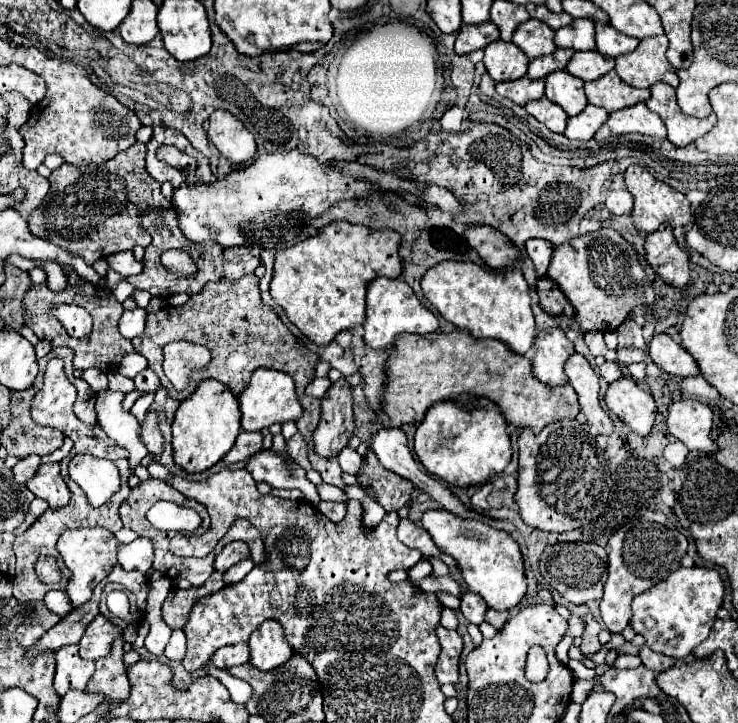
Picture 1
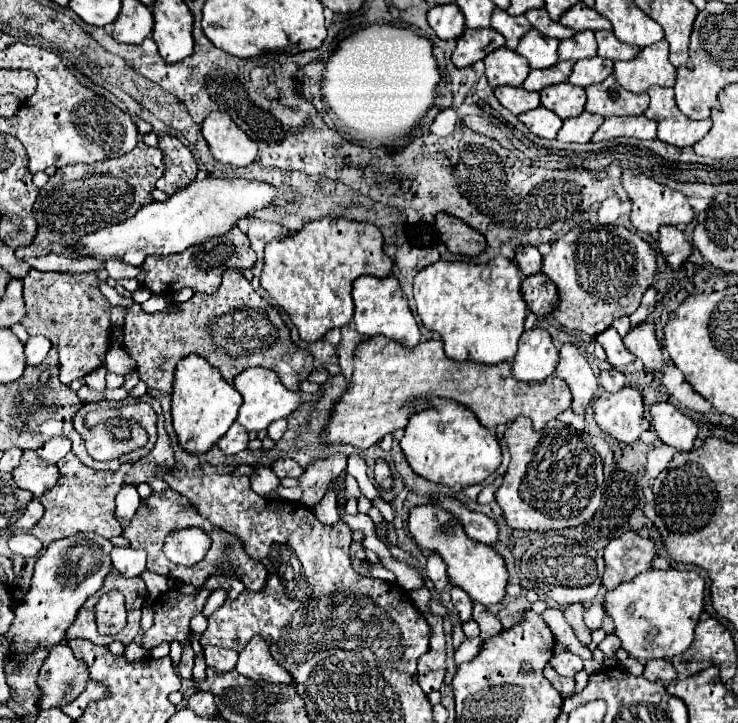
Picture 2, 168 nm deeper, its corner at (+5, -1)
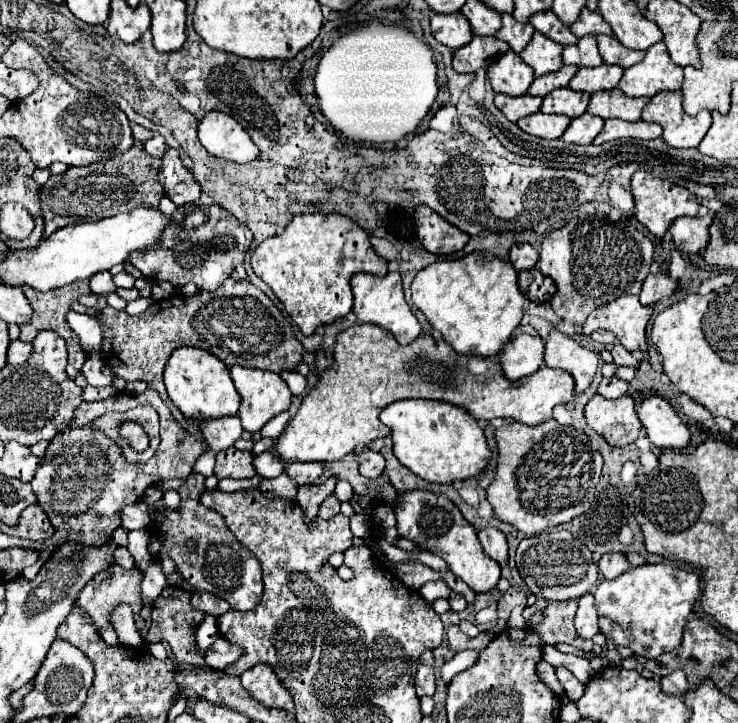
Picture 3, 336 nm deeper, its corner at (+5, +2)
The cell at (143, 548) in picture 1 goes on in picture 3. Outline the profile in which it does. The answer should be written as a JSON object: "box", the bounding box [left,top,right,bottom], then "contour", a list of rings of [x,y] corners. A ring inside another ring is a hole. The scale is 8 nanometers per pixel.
{"box":[114,547,134,569],"contour":[[[116,547],[114,551],[114,563],[124,567],[124,569],[134,569],[134,557],[126,547]]]}

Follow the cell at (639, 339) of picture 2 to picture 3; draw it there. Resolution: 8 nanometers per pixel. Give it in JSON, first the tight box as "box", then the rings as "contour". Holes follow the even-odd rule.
{"box":[584,295,652,351],"contour":[[[622,295],[606,305],[600,305],[584,321],[584,333],[606,329],[612,331],[628,351],[646,351],[644,329],[650,321],[652,309],[644,307],[636,295]]]}

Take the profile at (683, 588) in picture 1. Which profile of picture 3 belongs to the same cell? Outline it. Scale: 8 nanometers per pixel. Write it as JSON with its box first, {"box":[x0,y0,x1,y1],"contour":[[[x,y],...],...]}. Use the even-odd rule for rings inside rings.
{"box":[594,565,700,659],"contour":[[[640,565],[612,581],[602,581],[594,589],[594,605],[598,609],[600,633],[610,637],[614,645],[630,647],[636,657],[654,659],[674,651],[682,643],[682,629],[700,595],[698,575],[672,565]]]}

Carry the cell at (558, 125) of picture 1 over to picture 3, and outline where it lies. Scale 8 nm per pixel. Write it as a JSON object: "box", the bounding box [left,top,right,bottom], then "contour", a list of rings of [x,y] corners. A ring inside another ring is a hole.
{"box":[518,113,570,139],"contour":[[[534,113],[530,117],[524,117],[518,121],[518,127],[534,137],[542,139],[558,139],[566,127],[570,125],[570,117],[558,117],[558,115],[544,115],[544,113]]]}

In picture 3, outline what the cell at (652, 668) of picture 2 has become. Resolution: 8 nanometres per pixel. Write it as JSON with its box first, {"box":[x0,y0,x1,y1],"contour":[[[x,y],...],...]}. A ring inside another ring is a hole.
{"box":[660,671,690,697],"contour":[[[674,671],[674,673],[666,675],[666,677],[662,677],[660,683],[662,683],[662,691],[664,691],[664,693],[676,695],[676,697],[684,695],[684,693],[690,689],[690,685],[688,685],[688,681],[686,681],[686,675],[684,675],[682,671]]]}

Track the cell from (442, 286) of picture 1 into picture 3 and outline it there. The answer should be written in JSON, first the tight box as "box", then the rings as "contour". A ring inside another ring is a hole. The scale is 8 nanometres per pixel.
{"box":[412,251,526,357],"contour":[[[488,251],[468,253],[460,259],[438,261],[422,269],[412,281],[412,301],[426,315],[430,325],[442,333],[442,337],[460,353],[460,355],[480,355],[480,357],[496,357],[504,345],[512,339],[512,331],[520,325],[524,315],[526,297],[518,289],[518,273],[516,269],[500,261],[496,255]]]}

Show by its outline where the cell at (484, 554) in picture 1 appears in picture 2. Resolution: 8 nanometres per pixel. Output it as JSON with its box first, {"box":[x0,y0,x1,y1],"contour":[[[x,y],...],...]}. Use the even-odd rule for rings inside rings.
{"box":[408,504,508,606],"contour":[[[434,504],[412,508],[408,516],[408,528],[420,548],[428,548],[444,558],[450,582],[462,588],[474,602],[480,602],[484,606],[502,602],[502,598],[506,596],[508,570],[504,558],[496,552],[496,548],[468,538],[462,524],[452,514],[442,508],[436,508]]]}

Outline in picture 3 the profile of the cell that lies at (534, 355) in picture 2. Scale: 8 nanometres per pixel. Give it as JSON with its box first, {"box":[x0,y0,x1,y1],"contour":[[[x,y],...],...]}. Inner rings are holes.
{"box":[498,333,544,381],"contour":[[[520,333],[510,339],[498,355],[502,373],[510,381],[518,381],[534,373],[544,361],[544,341],[538,333]]]}

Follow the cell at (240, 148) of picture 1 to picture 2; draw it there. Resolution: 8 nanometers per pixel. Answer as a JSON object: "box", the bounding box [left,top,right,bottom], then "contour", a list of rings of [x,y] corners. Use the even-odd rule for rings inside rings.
{"box":[202,112,258,166],"contour":[[[210,112],[202,124],[202,134],[212,156],[222,164],[248,166],[256,160],[258,146],[250,140],[226,112]]]}

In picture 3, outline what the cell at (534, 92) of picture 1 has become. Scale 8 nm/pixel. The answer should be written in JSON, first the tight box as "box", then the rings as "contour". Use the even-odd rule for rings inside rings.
{"box":[494,95,542,123],"contour":[[[496,95],[494,99],[496,107],[506,115],[508,121],[516,123],[522,117],[528,117],[532,113],[540,111],[542,105],[542,97],[530,97],[530,95],[520,95],[520,97],[510,97],[510,95]]]}

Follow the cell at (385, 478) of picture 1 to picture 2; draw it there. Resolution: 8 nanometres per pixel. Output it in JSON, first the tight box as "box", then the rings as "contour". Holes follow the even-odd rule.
{"box":[374,460,392,490],"contour":[[[378,460],[376,462],[376,468],[374,468],[374,480],[376,484],[382,488],[382,490],[392,490],[392,472],[390,472],[390,466],[384,462],[384,460]]]}

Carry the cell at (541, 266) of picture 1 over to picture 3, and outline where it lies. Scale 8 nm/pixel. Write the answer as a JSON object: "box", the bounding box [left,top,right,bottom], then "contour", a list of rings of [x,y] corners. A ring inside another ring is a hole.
{"box":[510,243,538,271],"contour":[[[524,243],[524,245],[514,245],[510,249],[510,263],[514,265],[516,271],[524,271],[524,269],[532,269],[538,261],[538,251]]]}

